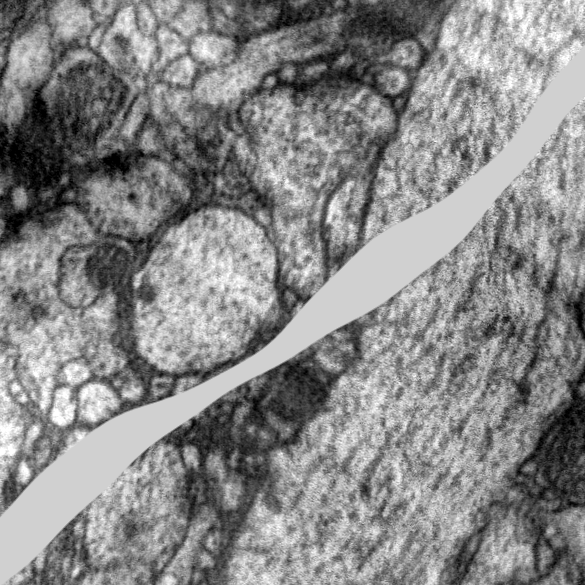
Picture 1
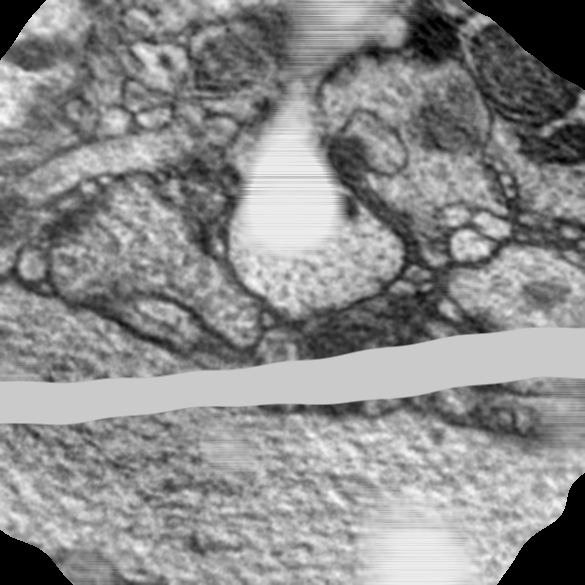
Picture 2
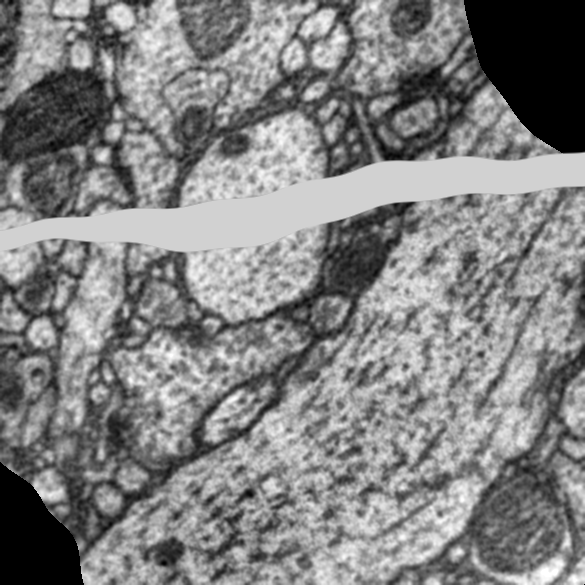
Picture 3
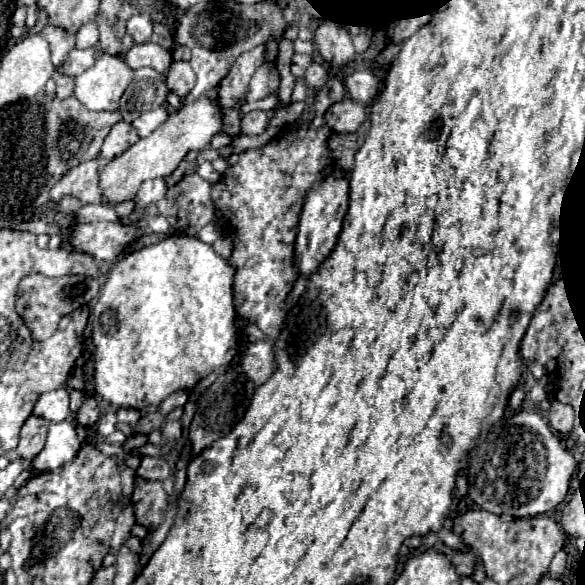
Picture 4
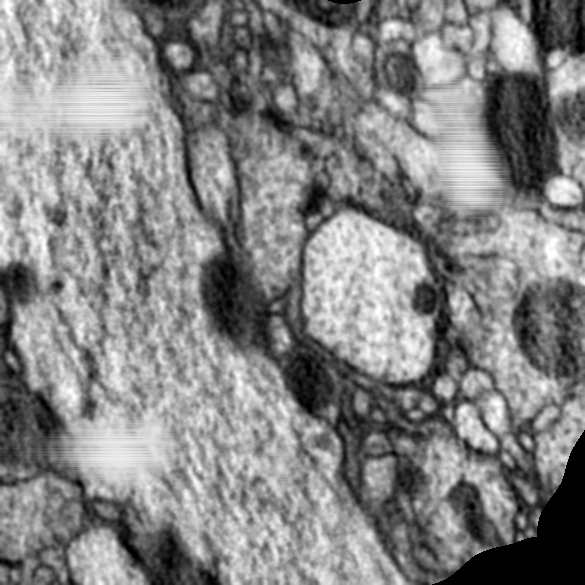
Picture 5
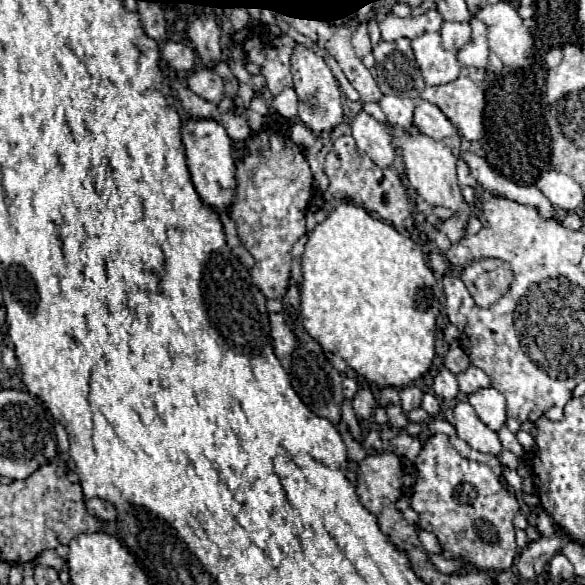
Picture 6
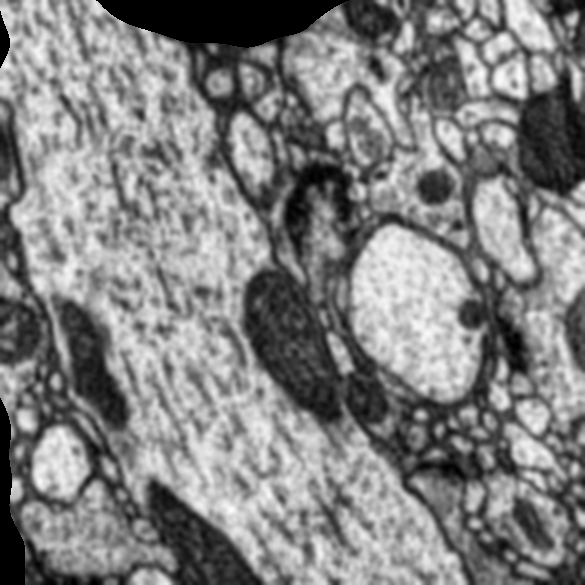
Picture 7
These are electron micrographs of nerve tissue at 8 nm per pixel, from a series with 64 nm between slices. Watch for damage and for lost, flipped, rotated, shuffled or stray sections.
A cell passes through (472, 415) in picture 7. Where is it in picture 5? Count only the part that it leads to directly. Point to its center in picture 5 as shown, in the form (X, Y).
(408, 397)

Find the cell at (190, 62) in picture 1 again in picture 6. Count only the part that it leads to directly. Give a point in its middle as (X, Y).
(399, 110)

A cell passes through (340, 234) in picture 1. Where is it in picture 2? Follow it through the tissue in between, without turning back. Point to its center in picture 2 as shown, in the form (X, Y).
(161, 318)

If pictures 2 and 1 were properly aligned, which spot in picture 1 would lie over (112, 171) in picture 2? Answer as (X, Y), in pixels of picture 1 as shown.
(257, 80)

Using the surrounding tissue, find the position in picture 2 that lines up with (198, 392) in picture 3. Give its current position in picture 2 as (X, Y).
(149, 268)

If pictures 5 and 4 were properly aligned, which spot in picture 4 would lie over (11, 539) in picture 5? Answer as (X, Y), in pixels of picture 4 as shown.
(514, 575)

